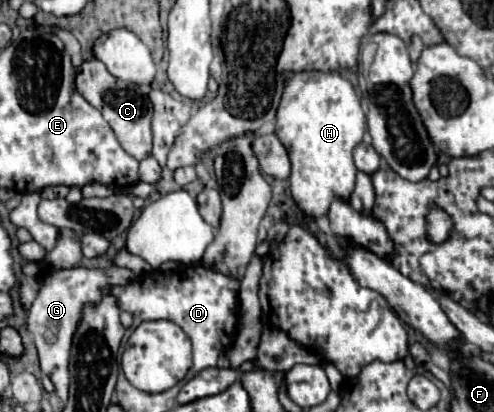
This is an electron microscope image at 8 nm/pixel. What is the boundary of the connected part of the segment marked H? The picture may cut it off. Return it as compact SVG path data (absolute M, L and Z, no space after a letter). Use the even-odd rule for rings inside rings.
M303 71L287 81L277 109L275 135L289 153L291 197L305 215L315 219L329 211L333 199L349 201L357 175L353 149L361 143L363 133L365 115L359 97L337 71Z

